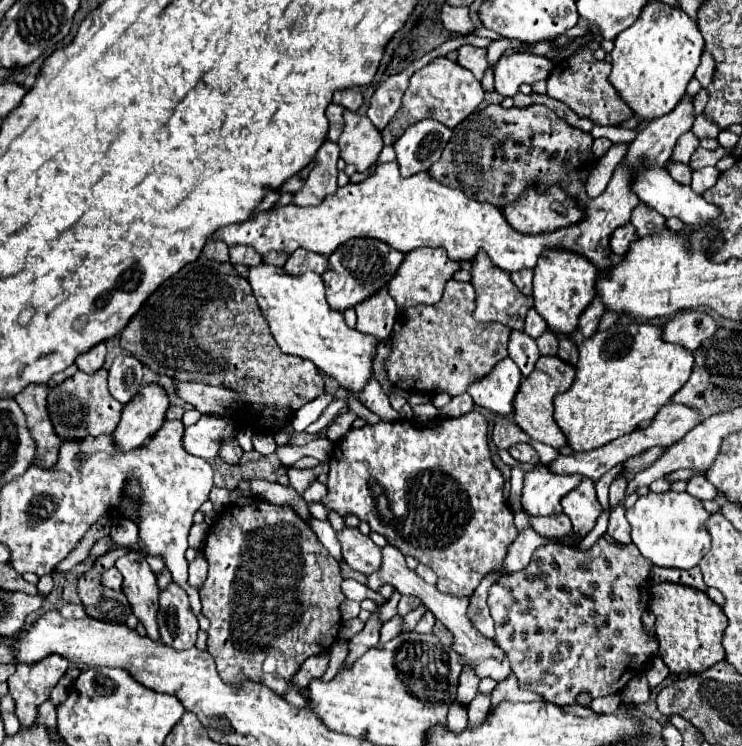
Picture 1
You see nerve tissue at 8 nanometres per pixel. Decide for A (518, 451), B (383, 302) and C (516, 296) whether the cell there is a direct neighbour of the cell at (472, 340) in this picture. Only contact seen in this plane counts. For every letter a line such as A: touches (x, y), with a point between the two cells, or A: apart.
A: apart
B: touches (394, 321)
C: touches (482, 321)

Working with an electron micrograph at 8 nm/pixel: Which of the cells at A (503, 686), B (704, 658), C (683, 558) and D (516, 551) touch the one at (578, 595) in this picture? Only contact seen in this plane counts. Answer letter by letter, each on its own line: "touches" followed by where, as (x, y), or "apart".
A: touches (527, 689)
B: touches (649, 595)
C: touches (642, 555)
D: touches (532, 556)

